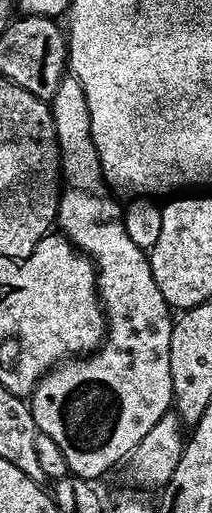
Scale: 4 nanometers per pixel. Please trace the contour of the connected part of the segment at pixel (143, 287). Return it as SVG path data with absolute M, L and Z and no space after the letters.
M68 73L63 76L61 85L57 85L57 93L49 101L51 112L53 113L53 125L57 129L57 141L59 142L59 170L61 172L61 190L59 193L59 213L57 216L57 227L62 234L70 239L74 247L79 248L92 263L95 264L95 273L97 276L97 286L99 289L99 301L103 305L105 316L105 338L98 348L82 357L71 357L66 361L54 366L46 375L40 379L39 384L29 396L30 409L33 415L33 421L38 427L38 434L47 435L61 448L61 454L65 456L65 465L68 472L82 479L99 481L99 478L106 473L110 467L115 467L124 462L131 450L134 449L161 421L161 417L168 414L172 406L171 397L171 378L169 377L169 341L171 340L171 324L173 322L172 308L168 307L165 297L161 297L161 289L157 289L157 281L153 281L153 269L148 252L133 243L132 238L125 231L125 221L123 220L123 210L120 200L116 198L110 187L107 185L107 179L103 176L101 169L101 157L97 157L97 145L93 145L93 133L89 129L89 105L85 105L85 89L75 80L75 76Z

